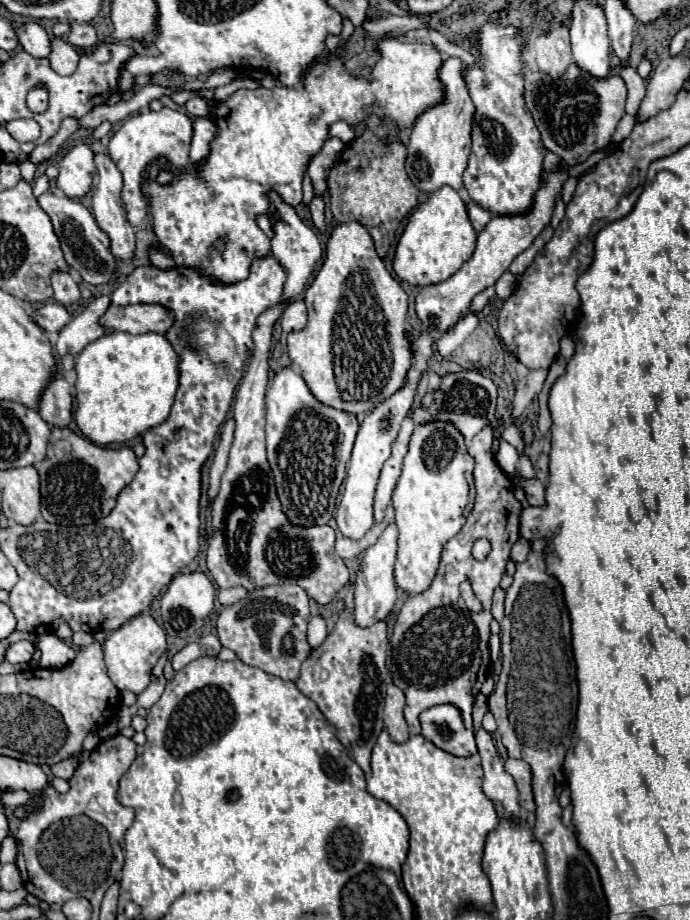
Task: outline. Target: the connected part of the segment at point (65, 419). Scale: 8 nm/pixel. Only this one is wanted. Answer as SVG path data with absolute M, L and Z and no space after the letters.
M56 356L56 372L40 394L38 412L50 426L66 426L72 418L72 396L70 396L70 384L66 382L62 374L62 358Z

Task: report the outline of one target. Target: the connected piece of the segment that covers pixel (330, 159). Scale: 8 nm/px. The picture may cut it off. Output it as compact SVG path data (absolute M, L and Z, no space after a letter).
M332 138L324 144L324 148L312 156L312 160L308 162L308 176L312 178L312 184L314 184L314 192L318 196L326 194L326 178L328 178L328 170L332 168L336 156L342 152L344 148L344 142L338 140L338 138Z

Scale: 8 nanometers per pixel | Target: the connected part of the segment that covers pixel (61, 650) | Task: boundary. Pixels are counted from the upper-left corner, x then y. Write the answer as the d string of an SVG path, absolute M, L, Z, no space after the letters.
M56 634L38 636L36 646L40 650L40 666L42 668L54 668L54 670L64 668L78 656L78 650L72 648L70 644L66 644L64 640L60 640Z

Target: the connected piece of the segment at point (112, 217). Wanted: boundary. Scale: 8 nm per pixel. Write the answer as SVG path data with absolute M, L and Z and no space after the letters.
M96 154L94 162L98 168L98 182L94 186L94 198L92 198L94 218L96 218L98 226L110 236L110 240L112 240L110 250L114 252L114 256L120 260L132 258L132 254L134 254L134 228L128 224L126 212L124 212L124 202L120 200L120 188L124 186L120 170L116 168L116 164L112 164L110 156L106 156L106 154Z

